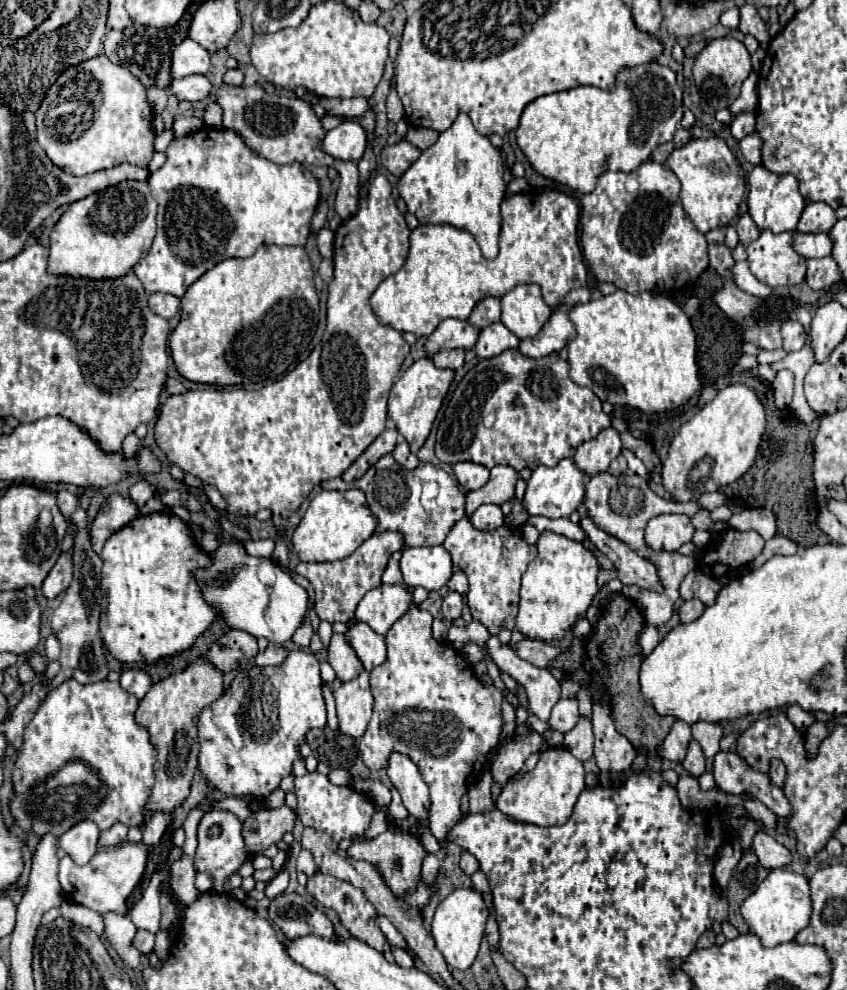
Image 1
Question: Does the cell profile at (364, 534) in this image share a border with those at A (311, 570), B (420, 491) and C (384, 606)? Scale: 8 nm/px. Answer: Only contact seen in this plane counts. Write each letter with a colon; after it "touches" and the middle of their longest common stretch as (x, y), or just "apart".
A: touches (343, 557)
B: touches (365, 498)
C: apart

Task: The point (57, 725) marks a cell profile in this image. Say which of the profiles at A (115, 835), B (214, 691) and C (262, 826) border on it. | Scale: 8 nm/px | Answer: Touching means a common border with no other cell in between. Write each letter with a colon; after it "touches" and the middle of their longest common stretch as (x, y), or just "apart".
A: touches (115, 823)
B: touches (153, 763)
C: apart

